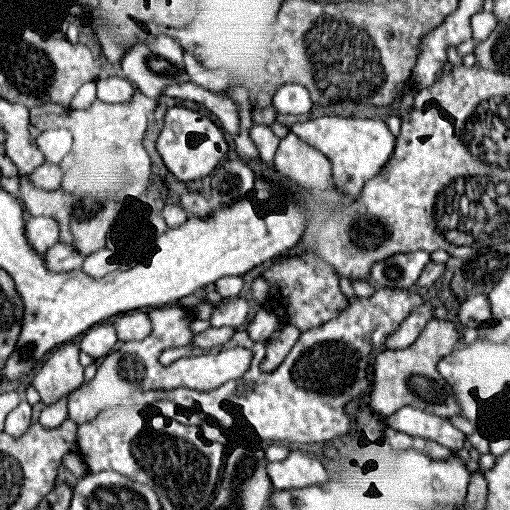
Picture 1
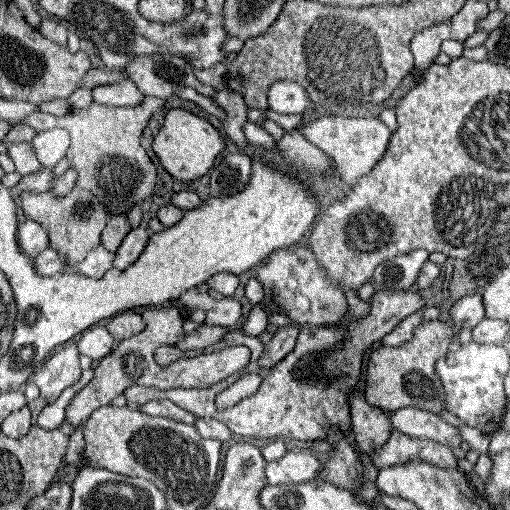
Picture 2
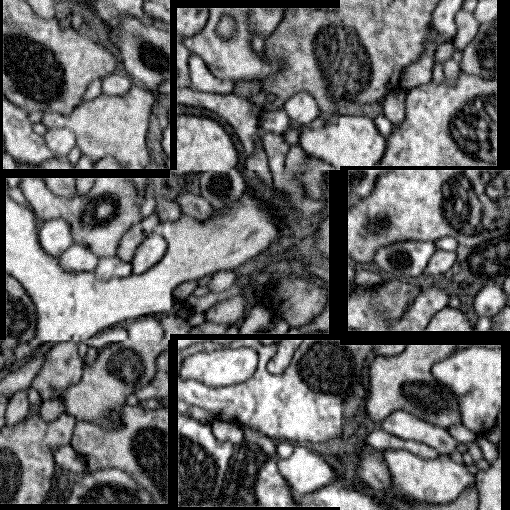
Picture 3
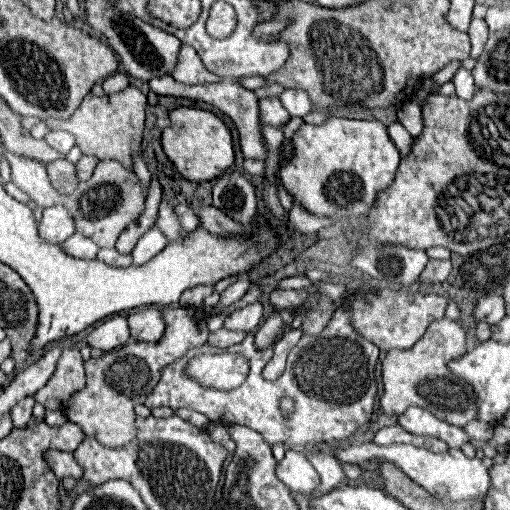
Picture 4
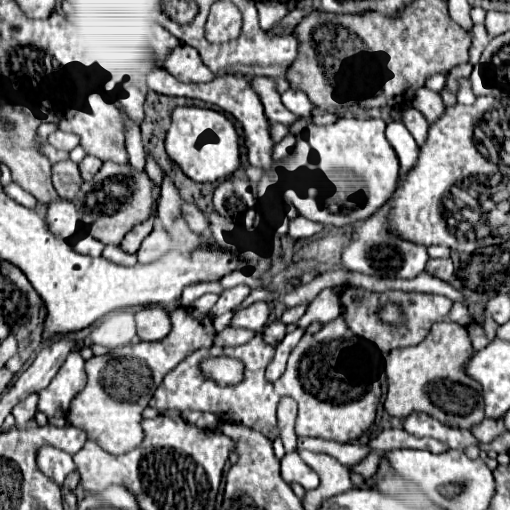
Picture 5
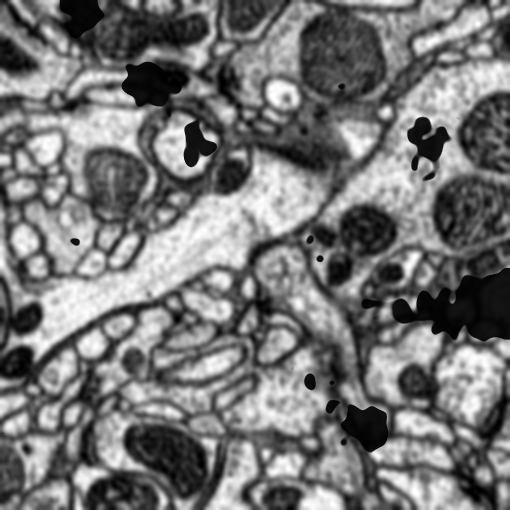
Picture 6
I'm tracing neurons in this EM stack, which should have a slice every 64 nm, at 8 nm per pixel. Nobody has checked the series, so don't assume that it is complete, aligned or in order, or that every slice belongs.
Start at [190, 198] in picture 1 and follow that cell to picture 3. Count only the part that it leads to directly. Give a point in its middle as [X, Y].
[201, 210]

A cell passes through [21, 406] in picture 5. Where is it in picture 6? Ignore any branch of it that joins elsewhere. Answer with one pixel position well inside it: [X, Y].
[16, 426]

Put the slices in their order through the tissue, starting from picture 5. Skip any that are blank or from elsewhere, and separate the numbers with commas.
5, 4, 3, 1, 2, 6

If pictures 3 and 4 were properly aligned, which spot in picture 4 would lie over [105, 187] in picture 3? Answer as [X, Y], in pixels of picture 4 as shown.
[99, 179]

